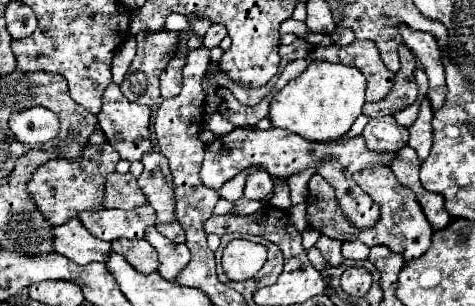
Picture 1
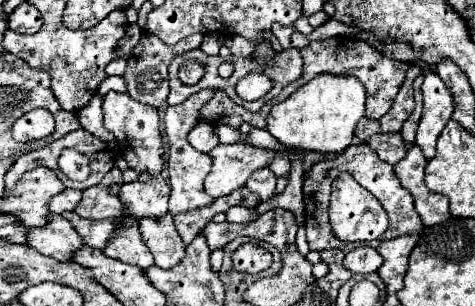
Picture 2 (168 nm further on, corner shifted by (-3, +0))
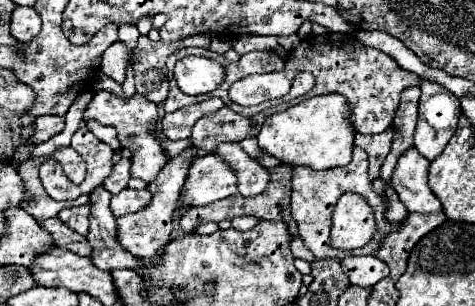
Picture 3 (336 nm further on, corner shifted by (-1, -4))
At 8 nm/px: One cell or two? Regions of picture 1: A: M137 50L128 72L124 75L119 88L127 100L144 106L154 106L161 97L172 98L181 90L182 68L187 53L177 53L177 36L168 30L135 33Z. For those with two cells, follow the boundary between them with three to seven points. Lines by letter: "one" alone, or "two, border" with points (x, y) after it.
A: two, border (177, 54), (167, 63), (159, 75), (158, 86), (161, 96)

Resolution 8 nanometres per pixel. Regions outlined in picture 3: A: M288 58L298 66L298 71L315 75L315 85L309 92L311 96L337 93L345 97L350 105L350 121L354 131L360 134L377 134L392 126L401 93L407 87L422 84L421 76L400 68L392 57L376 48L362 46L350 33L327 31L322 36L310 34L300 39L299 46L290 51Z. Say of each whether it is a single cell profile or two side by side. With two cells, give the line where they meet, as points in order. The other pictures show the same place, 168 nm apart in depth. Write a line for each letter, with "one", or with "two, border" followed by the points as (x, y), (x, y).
A: one

